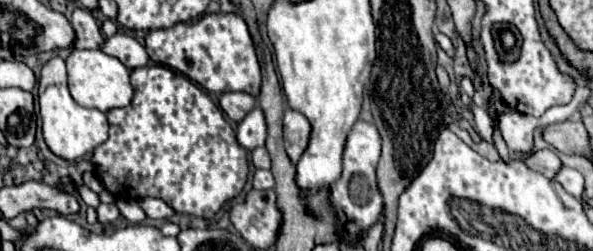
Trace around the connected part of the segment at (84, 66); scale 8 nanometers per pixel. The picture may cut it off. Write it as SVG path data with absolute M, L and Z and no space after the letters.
M73 49L71 55L67 57L67 75L71 97L83 107L95 107L107 113L111 109L127 107L127 103L131 103L133 89L129 83L129 69L119 59L105 55L103 51Z

